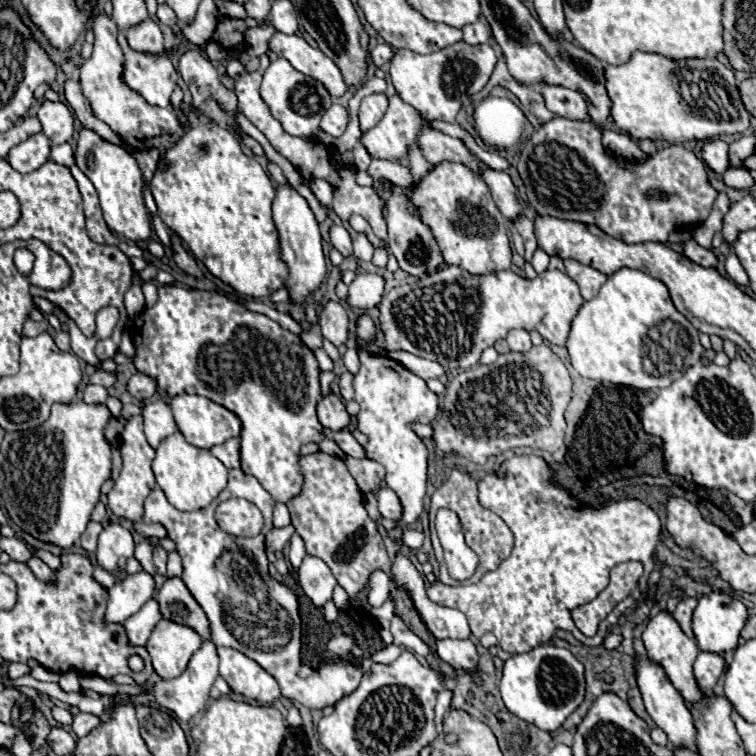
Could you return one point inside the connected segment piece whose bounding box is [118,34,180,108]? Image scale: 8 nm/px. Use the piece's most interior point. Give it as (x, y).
(154, 77)

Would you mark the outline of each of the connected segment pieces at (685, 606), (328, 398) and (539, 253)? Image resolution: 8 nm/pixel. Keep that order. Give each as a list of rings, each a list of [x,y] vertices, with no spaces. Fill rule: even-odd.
[[[688,597],[684,598],[684,600],[680,600],[678,602],[678,606],[676,606],[676,610],[672,612],[672,616],[674,616],[674,620],[680,624],[680,628],[682,628],[682,632],[688,636],[688,638],[694,638],[694,634],[692,628],[690,628],[690,620],[692,620],[694,608],[696,608],[698,603],[697,598]]]
[[[326,394],[320,398],[318,418],[320,418],[320,424],[330,430],[342,430],[350,422],[350,416],[344,408],[344,402],[338,394]]]
[[[538,248],[538,250],[534,252],[534,258],[532,258],[532,266],[534,266],[534,270],[536,270],[538,274],[542,274],[542,272],[548,268],[548,260],[550,260],[548,254],[546,254],[544,250]]]

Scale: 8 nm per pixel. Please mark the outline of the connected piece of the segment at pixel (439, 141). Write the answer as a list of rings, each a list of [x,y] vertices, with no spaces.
[[[424,124],[420,128],[416,140],[420,142],[422,156],[430,164],[440,164],[444,160],[454,160],[454,162],[464,162],[464,164],[468,164],[474,170],[480,168],[480,164],[474,160],[474,156],[468,152],[468,148],[460,140],[444,136],[442,132],[434,130],[428,124]]]

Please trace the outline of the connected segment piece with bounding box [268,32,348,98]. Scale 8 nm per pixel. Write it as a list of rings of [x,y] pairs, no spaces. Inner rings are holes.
[[[276,32],[268,42],[270,52],[274,52],[280,58],[286,58],[298,72],[312,76],[314,80],[320,80],[332,98],[342,96],[348,86],[342,78],[340,68],[318,48],[312,48],[306,44],[300,36],[286,36],[282,32]]]

